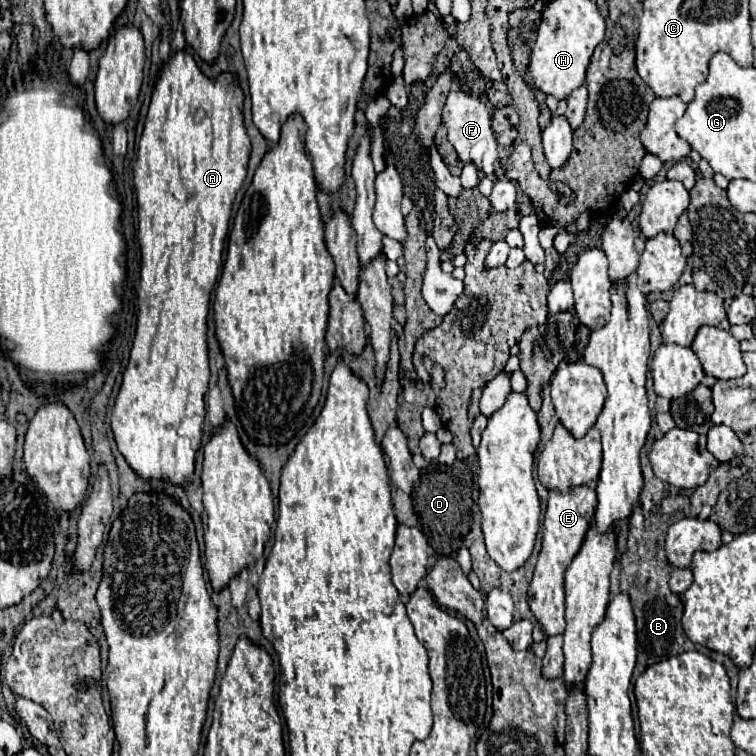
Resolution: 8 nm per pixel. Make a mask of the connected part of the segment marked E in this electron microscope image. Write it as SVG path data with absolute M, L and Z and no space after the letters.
M588 485L572 487L568 493L552 491L544 515L544 531L542 531L542 551L536 561L536 569L528 587L528 607L542 625L544 637L562 635L564 633L564 571L580 551L586 531L592 525L592 517L596 511L596 491Z

